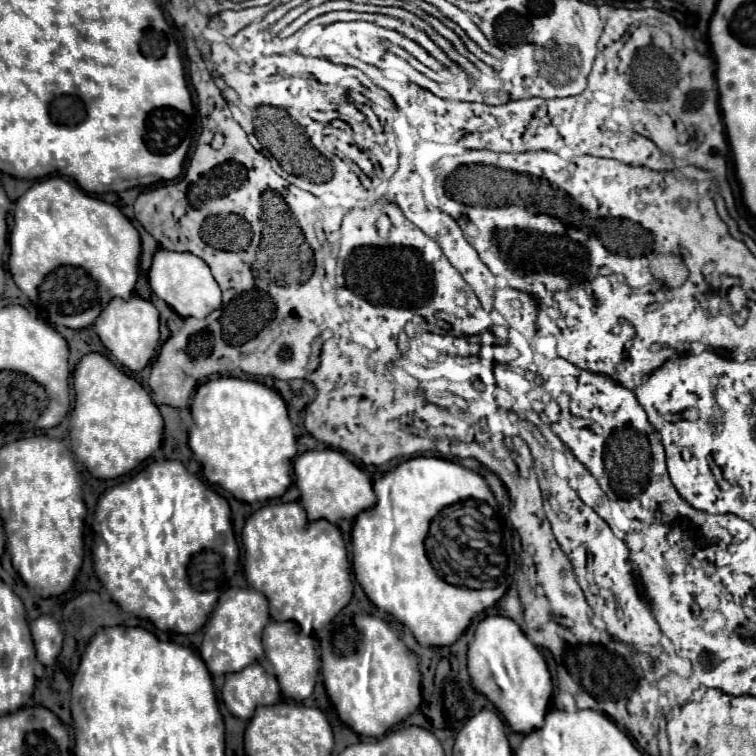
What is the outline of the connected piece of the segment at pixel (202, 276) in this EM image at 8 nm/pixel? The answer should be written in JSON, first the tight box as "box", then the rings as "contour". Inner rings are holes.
{"box":[149,249,221,319],"contour":[[[159,249],[153,257],[153,265],[149,271],[149,285],[155,295],[169,303],[181,317],[205,319],[213,309],[221,305],[221,289],[211,275],[207,263],[189,253]]]}

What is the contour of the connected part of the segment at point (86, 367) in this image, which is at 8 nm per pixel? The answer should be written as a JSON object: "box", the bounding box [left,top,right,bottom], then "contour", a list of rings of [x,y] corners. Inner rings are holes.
{"box":[71,355,163,479],"contour":[[[85,355],[75,373],[75,409],[71,415],[71,447],[79,463],[97,479],[115,479],[133,471],[151,457],[163,439],[163,417],[149,393],[131,377],[121,373],[105,355]]]}

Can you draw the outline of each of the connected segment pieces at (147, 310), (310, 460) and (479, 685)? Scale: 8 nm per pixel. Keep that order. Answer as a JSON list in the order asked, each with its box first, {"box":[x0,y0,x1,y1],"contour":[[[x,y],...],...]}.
[{"box":[93,295,159,371],"contour":[[[133,295],[131,299],[111,299],[111,303],[105,307],[105,311],[97,317],[93,329],[101,337],[103,345],[111,351],[111,355],[125,365],[129,371],[141,371],[151,357],[155,355],[155,349],[159,345],[159,311],[153,303]]]},{"box":[293,449,375,523],"contour":[[[333,449],[323,451],[305,451],[293,463],[295,467],[295,485],[301,493],[299,503],[307,511],[309,519],[329,519],[337,523],[341,519],[353,519],[361,511],[375,505],[375,493],[371,479],[355,463],[351,463],[343,453]]]},{"box":[467,615,553,733],"contour":[[[503,615],[485,617],[469,643],[467,659],[473,687],[499,709],[511,731],[531,733],[543,725],[553,693],[551,675],[543,655],[513,619]]]}]

